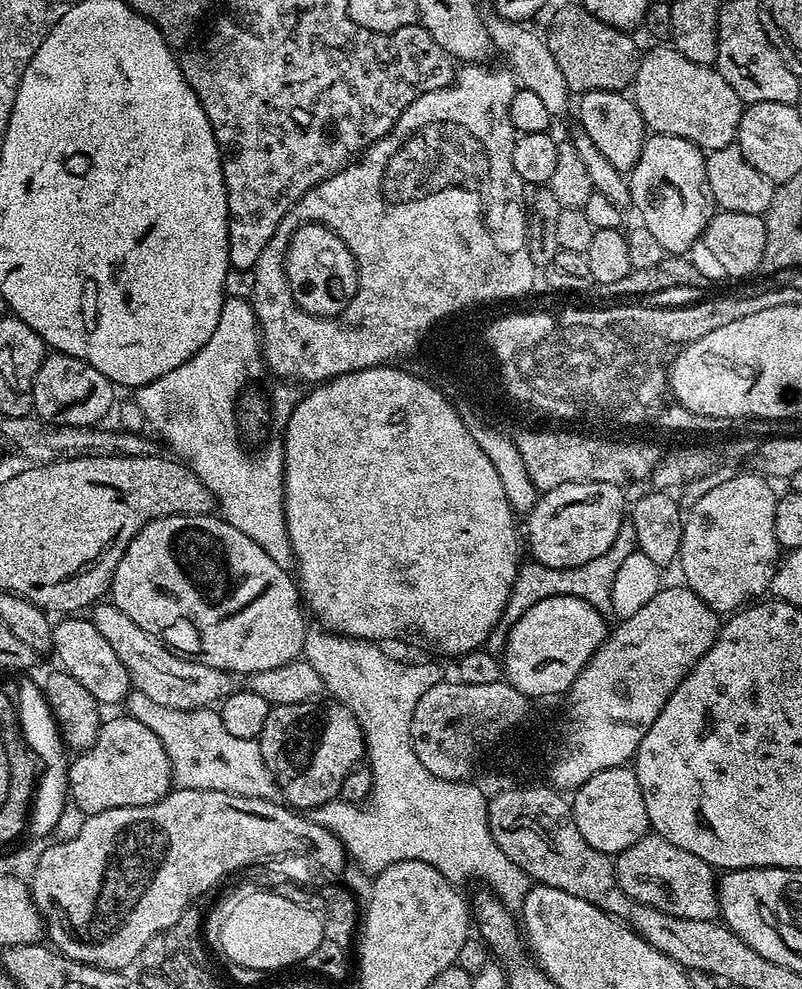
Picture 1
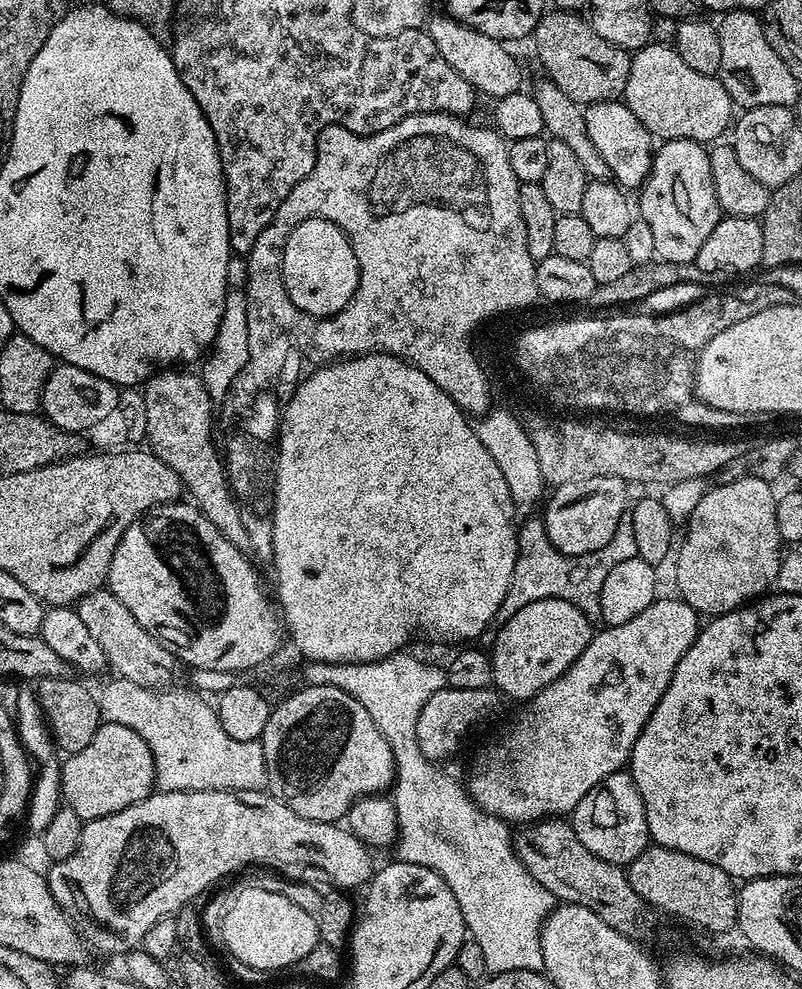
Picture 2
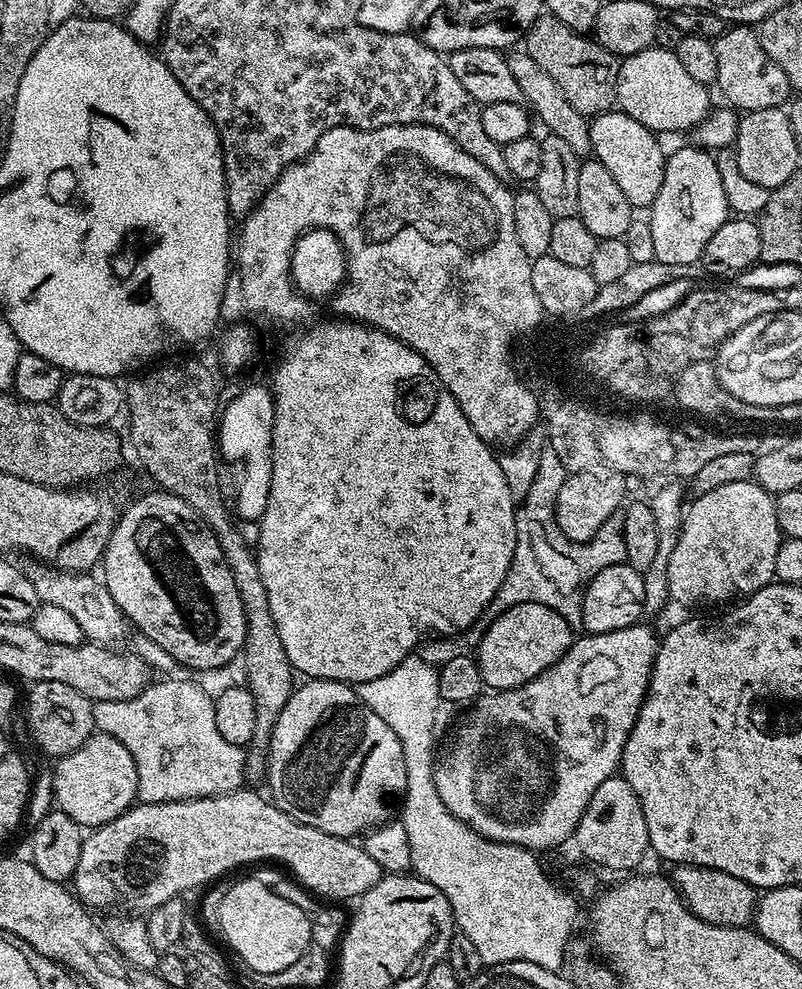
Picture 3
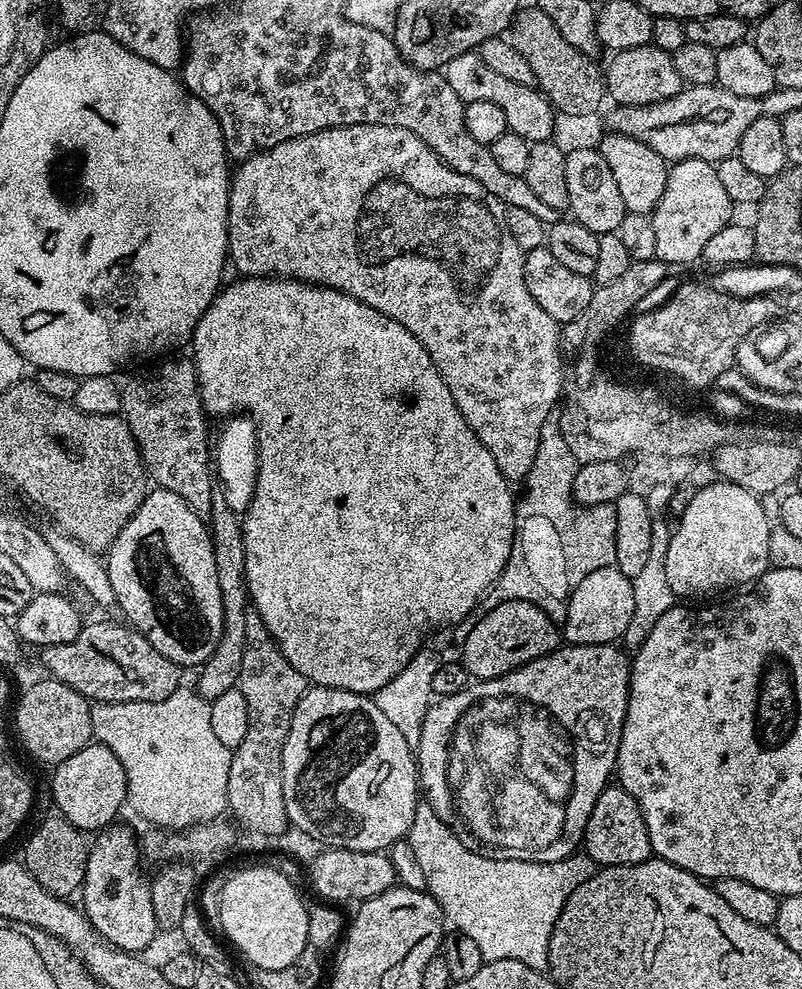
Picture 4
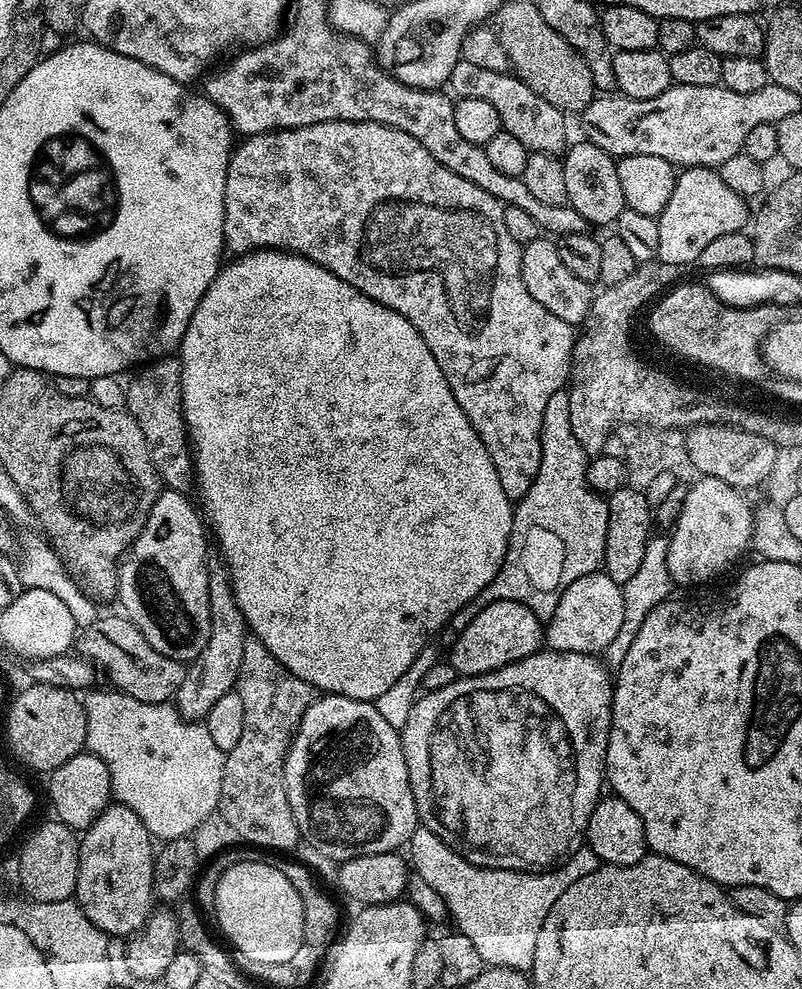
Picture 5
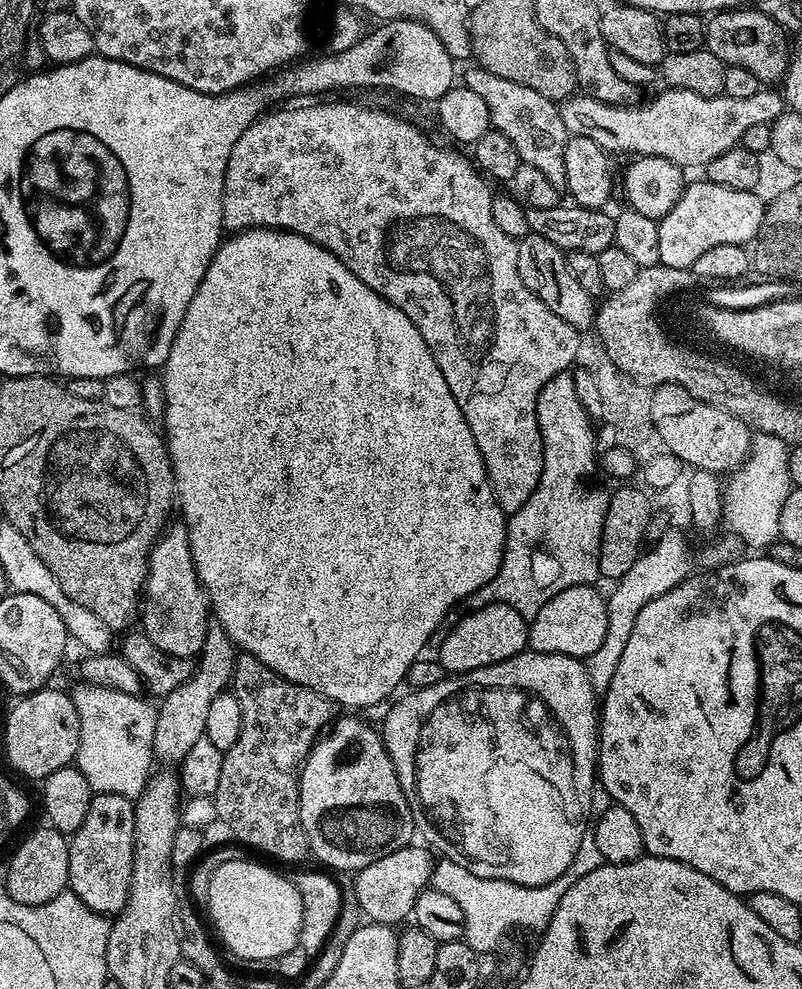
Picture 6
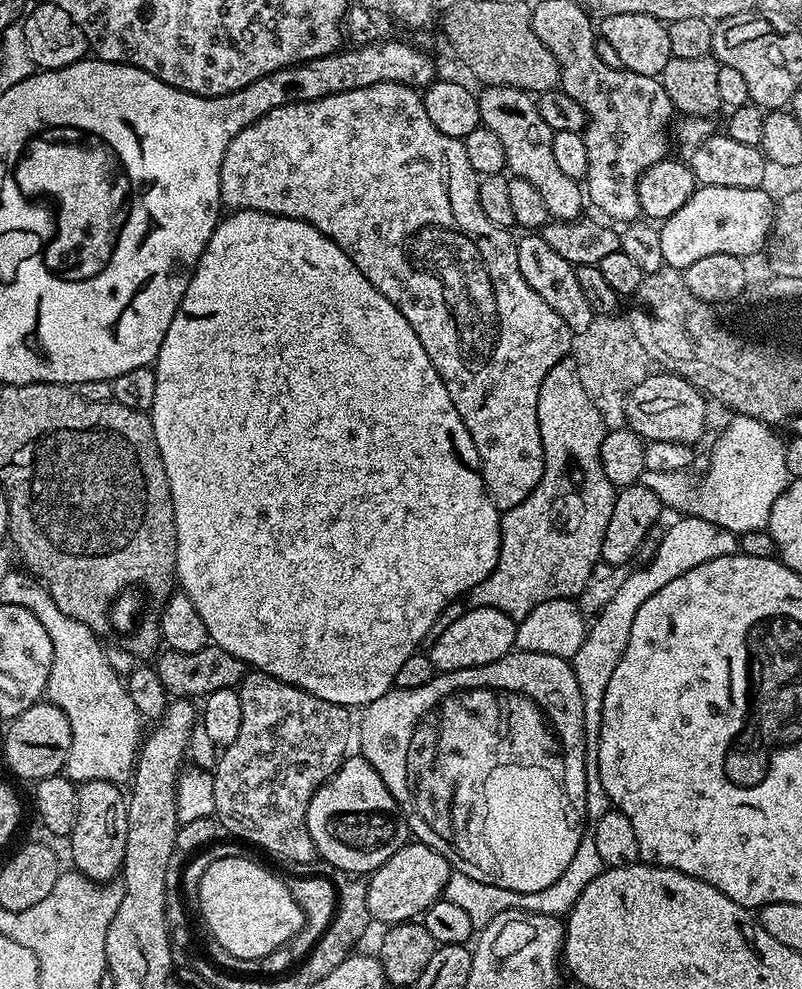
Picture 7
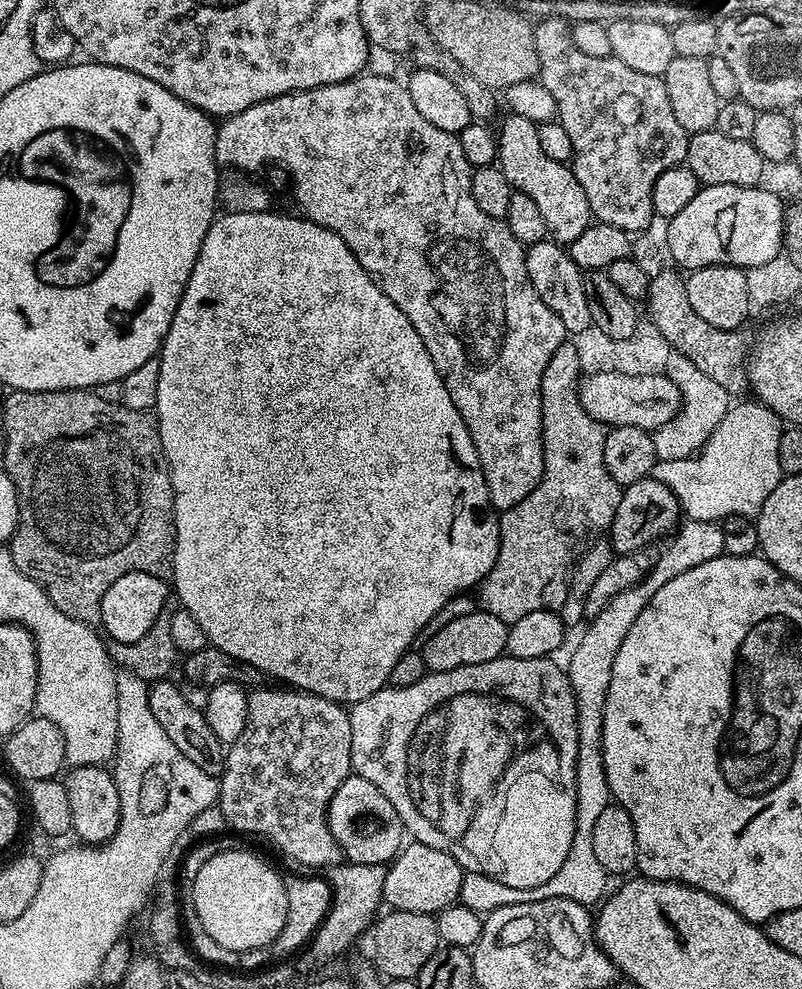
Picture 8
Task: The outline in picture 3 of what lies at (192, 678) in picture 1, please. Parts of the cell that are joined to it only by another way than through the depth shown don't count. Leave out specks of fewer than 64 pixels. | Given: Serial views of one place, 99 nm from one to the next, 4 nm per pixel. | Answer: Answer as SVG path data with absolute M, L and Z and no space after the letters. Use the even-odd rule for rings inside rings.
M40 566L37 572L31 573L31 578L34 582L34 590L38 590L40 601L62 606L62 610L67 610L74 617L74 622L78 622L78 626L82 626L85 641L116 646L119 645L119 640L130 632L130 625L124 616L124 611L120 609L118 602L114 602L114 598L110 598L108 587L97 577L95 580L92 574L62 572Z

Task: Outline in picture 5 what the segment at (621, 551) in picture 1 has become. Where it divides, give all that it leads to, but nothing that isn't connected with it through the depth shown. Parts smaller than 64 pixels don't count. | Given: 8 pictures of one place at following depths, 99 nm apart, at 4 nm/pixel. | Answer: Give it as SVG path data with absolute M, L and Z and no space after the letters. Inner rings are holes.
M561 390L550 394L550 402L546 402L546 410L542 414L542 430L540 431L540 445L542 446L542 462L538 466L538 474L534 478L534 486L530 486L530 490L515 505L512 513L512 529L510 530L510 538L508 539L508 549L504 555L502 566L498 570L498 574L494 578L494 582L490 582L490 586L486 586L486 590L482 590L482 594L478 594L478 598L474 598L466 606L462 606L462 610L458 610L455 619L460 622L473 620L486 606L490 606L499 600L509 600L510 602L522 602L522 606L526 606L530 610L534 610L534 614L542 622L547 622L555 612L559 599L562 598L563 591L575 579L582 578L583 575L589 575L592 572L601 571L604 563L604 551L606 550L606 526L608 525L608 502L607 499L599 492L593 492L588 486L588 461L590 459L579 444L578 438L574 436L570 426L570 398L567 391Z

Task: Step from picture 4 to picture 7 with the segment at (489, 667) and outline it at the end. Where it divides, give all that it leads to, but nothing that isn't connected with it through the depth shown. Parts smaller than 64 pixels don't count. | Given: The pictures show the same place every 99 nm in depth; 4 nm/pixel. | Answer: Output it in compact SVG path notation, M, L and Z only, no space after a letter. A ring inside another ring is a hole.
M469 607L462 618L458 618L458 622L453 622L447 630L442 630L438 642L431 644L426 655L430 662L434 662L437 673L486 666L490 662L498 662L498 658L508 655L516 648L516 627L517 621L502 614L502 610Z

